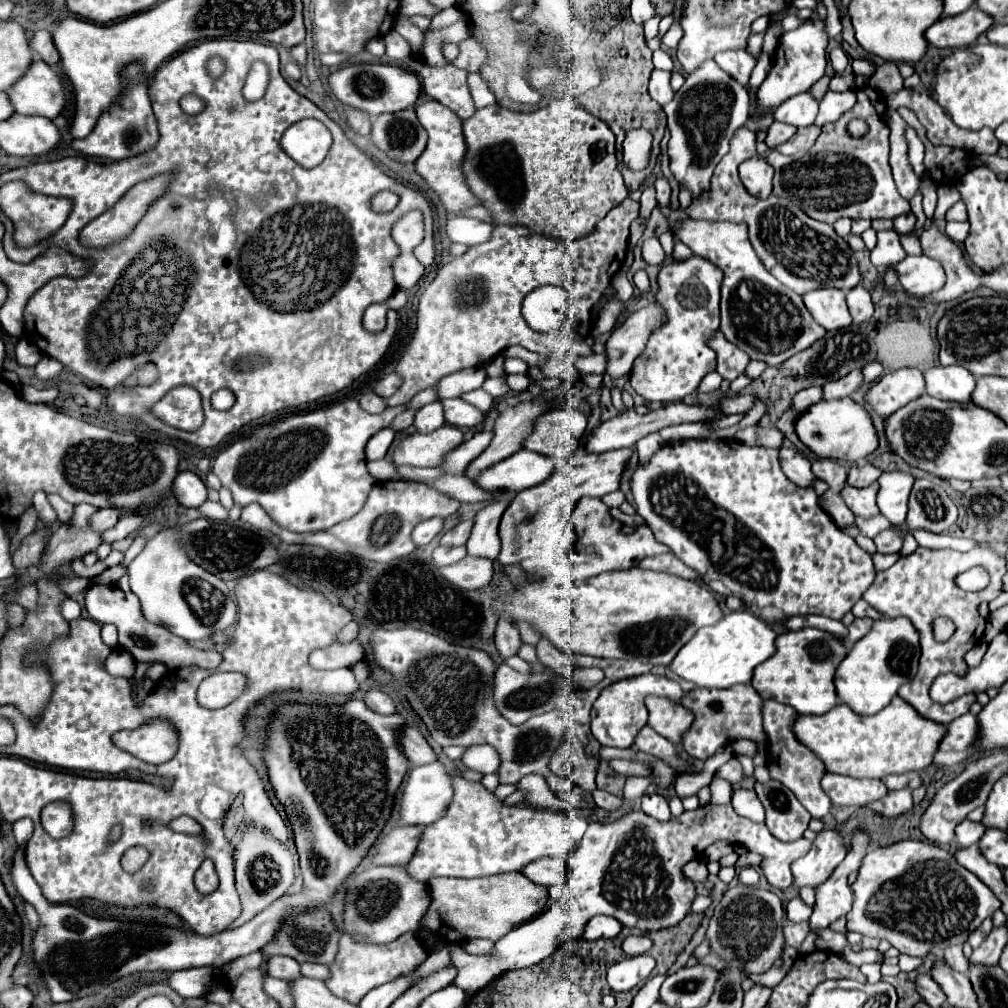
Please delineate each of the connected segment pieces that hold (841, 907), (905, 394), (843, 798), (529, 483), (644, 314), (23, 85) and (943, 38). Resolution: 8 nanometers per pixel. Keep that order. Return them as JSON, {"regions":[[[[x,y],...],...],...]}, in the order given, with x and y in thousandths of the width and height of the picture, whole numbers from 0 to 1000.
{"regions":[[[[849,825],[847,837],[845,837],[845,843],[841,843],[841,849],[829,859],[821,875],[815,875],[813,879],[810,879],[810,897],[804,909],[804,921],[823,919],[833,909],[839,909],[843,905],[847,889],[841,879],[841,867],[851,863],[859,843],[861,843],[861,829],[857,825]]],[[[895,365],[875,373],[875,377],[865,381],[859,387],[857,397],[871,413],[881,415],[887,407],[895,405],[913,391],[917,391],[915,369],[909,365]]],[[[819,768],[815,772],[815,782],[829,800],[861,800],[883,786],[875,774],[851,774],[833,768]]],[[[514,446],[504,456],[496,456],[488,460],[488,464],[478,466],[470,474],[470,480],[488,490],[516,488],[540,478],[548,468],[548,454],[524,446]]],[[[643,302],[611,323],[601,339],[601,369],[609,375],[621,373],[629,355],[639,347],[643,331],[657,319],[657,306],[653,302]]],[[[32,60],[26,73],[8,89],[8,97],[14,111],[44,117],[56,117],[65,103],[58,73],[42,60]]],[[[964,8],[948,18],[933,18],[919,30],[919,40],[929,48],[956,48],[984,26],[986,18],[978,12]]]]}

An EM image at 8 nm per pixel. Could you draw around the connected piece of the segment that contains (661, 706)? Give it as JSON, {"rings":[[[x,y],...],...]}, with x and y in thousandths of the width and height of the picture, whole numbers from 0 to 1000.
{"rings":[[[643,690],[641,702],[645,706],[643,720],[647,720],[653,728],[667,734],[669,740],[677,736],[677,730],[683,726],[683,722],[688,716],[688,708],[681,704],[677,698],[665,696],[663,692]]]}

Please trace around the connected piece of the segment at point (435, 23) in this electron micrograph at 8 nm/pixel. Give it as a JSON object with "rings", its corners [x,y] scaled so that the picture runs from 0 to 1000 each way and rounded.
{"rings":[[[451,7],[438,10],[430,17],[426,29],[432,30],[444,27],[458,18],[458,13]]]}

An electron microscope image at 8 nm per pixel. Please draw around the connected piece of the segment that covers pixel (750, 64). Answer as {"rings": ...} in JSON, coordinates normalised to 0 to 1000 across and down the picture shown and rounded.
{"rings":[[[740,48],[734,50],[718,50],[708,58],[716,69],[728,75],[732,81],[742,83],[746,67],[750,65],[750,56],[746,56]]]}

